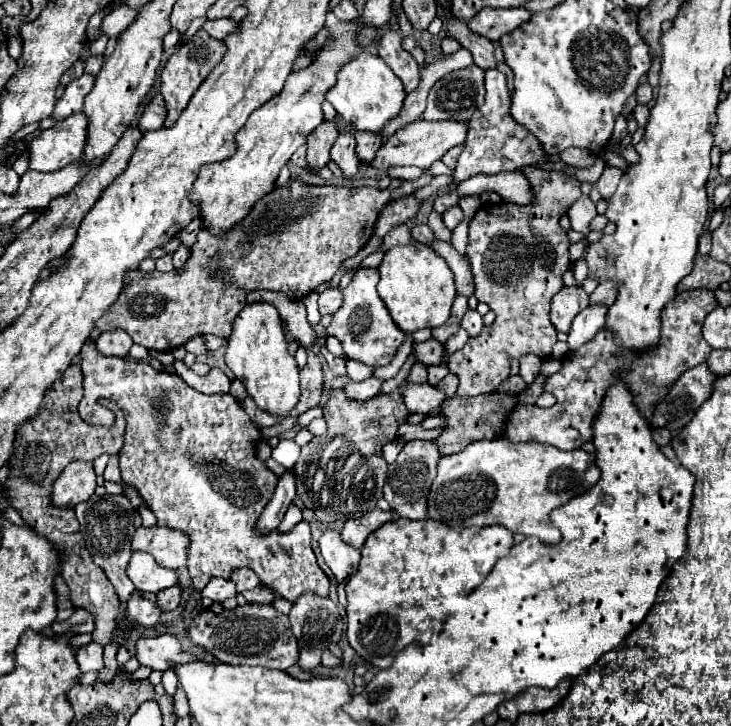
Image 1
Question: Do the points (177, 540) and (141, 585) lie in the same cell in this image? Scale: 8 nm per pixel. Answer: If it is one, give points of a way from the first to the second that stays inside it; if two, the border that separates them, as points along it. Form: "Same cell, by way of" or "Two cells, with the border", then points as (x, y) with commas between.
Two cells, with the border (133, 550), (148, 552), (156, 560), (156, 563), (160, 565), (160, 567), (177, 570)

